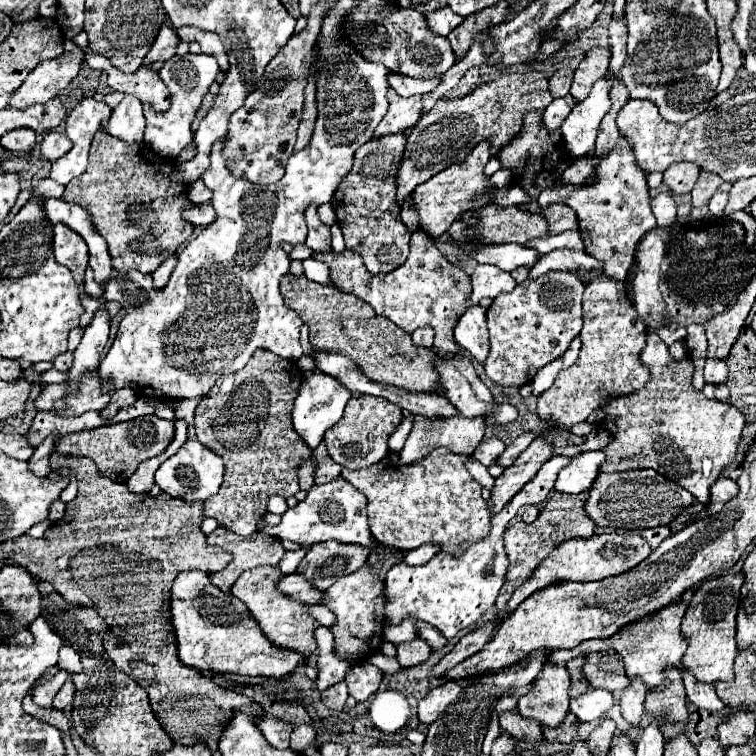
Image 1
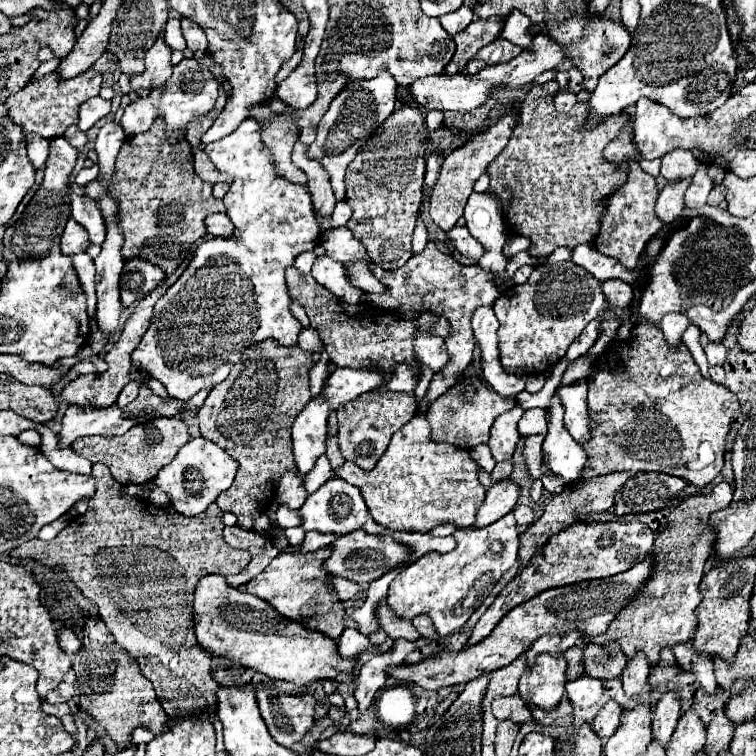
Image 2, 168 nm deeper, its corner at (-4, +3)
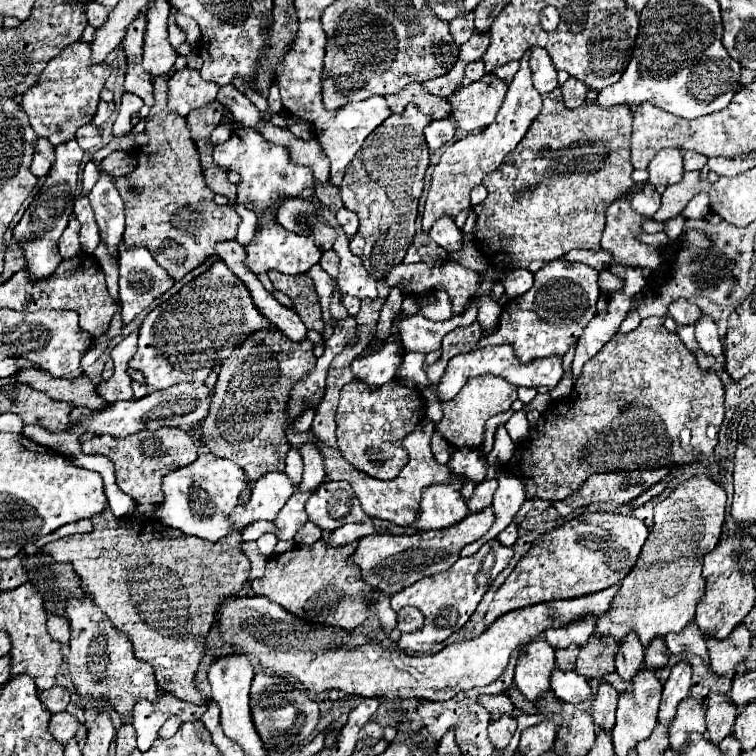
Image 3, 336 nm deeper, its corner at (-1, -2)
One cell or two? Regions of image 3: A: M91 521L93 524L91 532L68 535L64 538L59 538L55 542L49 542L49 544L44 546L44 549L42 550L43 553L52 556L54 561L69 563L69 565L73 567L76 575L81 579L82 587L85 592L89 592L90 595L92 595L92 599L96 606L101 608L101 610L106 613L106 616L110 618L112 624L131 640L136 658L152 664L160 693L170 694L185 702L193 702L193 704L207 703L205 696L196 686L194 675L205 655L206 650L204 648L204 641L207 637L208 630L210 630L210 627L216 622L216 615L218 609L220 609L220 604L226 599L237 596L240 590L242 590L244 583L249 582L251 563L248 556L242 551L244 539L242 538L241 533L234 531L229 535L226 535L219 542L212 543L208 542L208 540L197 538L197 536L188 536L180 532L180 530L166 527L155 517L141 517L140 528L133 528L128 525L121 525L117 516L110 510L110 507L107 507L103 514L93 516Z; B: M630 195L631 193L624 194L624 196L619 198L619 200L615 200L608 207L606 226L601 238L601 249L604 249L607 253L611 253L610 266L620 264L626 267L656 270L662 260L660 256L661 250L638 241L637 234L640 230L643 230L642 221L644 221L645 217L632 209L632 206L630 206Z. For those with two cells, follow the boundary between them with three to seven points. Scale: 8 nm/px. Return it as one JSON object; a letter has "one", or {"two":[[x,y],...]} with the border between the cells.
{"A":"one","B":"one"}

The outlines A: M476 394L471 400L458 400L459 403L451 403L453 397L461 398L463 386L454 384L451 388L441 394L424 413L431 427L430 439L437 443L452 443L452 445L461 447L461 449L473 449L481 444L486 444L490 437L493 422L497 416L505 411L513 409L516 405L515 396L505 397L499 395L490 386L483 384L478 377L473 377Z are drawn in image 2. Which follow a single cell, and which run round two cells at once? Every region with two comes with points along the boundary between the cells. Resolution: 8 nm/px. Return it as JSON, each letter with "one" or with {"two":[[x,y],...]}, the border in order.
{"A":"one"}

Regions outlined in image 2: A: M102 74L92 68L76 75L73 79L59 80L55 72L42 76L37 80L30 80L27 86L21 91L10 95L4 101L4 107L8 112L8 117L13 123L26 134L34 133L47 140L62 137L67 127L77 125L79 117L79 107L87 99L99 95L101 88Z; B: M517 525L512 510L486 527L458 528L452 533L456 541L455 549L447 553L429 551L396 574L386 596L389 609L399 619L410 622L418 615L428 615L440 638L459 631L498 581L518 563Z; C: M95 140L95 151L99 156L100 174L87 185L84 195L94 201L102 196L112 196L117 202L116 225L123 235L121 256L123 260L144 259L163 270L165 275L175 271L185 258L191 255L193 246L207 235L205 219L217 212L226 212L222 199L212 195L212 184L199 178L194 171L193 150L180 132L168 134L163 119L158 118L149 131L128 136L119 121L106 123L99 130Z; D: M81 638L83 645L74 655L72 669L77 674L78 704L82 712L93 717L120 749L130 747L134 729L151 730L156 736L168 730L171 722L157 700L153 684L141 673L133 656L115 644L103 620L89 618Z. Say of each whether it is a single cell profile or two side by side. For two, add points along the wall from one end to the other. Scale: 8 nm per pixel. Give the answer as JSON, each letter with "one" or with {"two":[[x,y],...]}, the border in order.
{"A":"one","B":"one","C":{"two":[[128,136],[117,151],[109,182],[105,185],[101,181],[101,173]]},"D":"one"}

